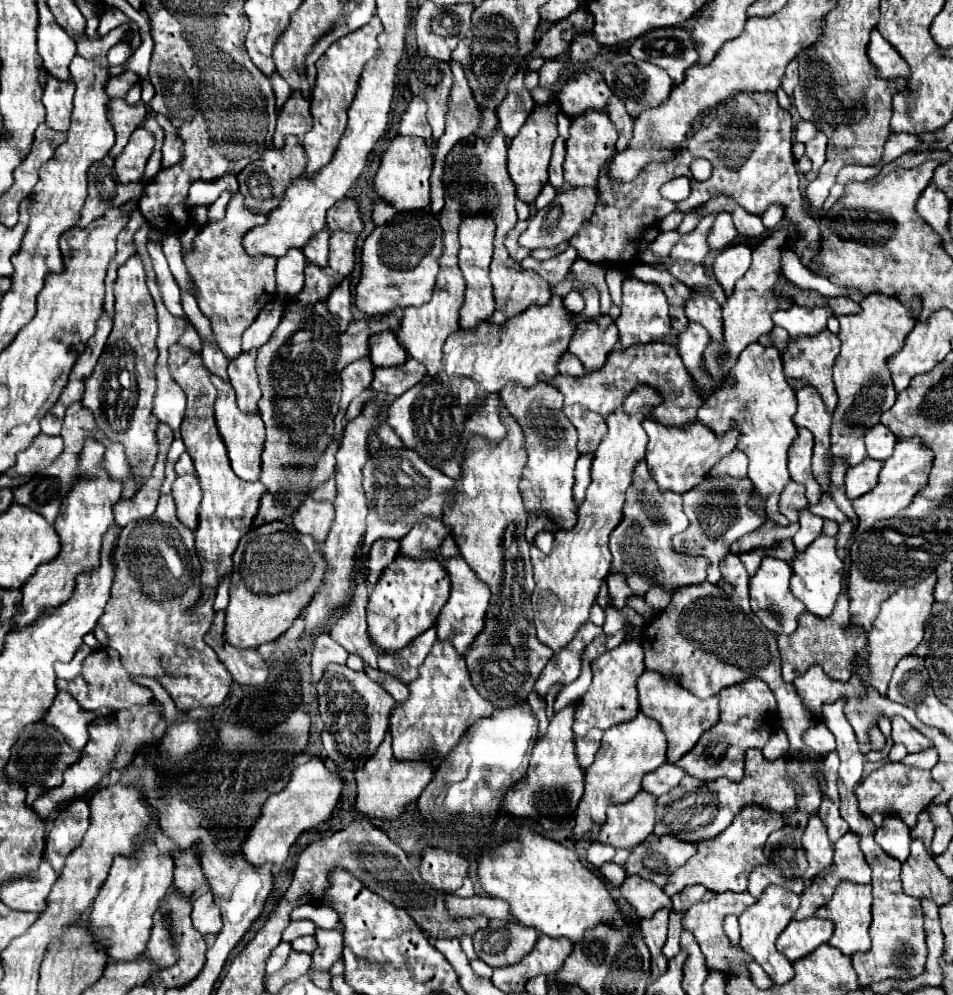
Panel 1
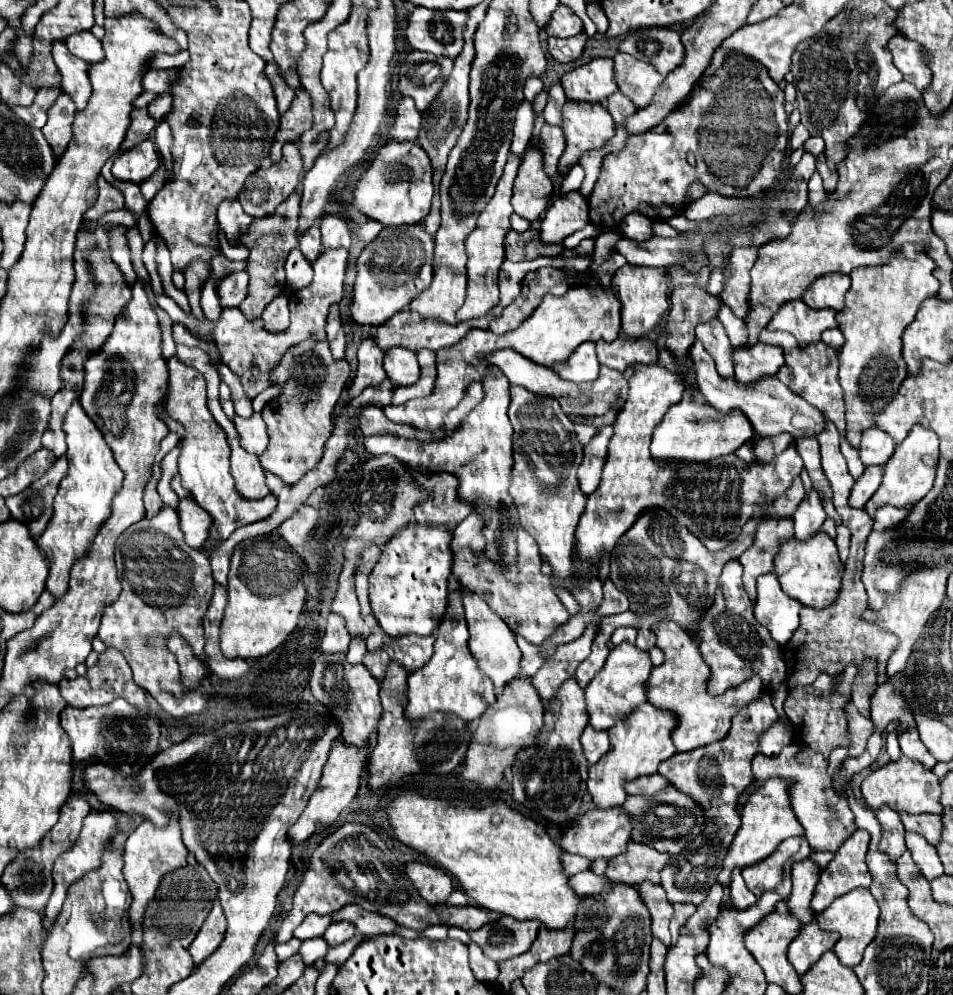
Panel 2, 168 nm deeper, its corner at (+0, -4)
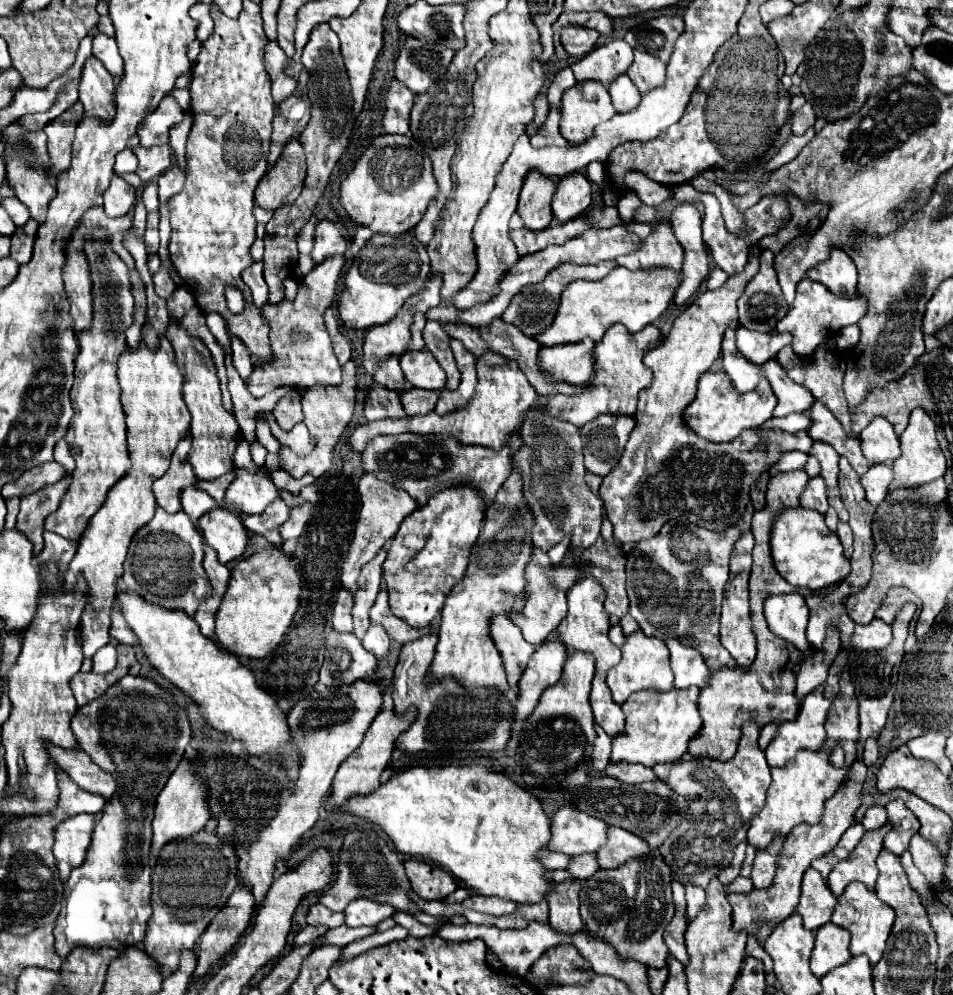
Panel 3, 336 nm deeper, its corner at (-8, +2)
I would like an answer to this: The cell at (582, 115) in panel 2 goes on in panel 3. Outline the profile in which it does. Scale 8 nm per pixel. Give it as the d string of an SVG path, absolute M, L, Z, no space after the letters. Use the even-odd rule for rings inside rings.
M594 80L576 82L562 96L560 132L570 144L582 144L596 124L610 120L614 114L610 94L602 84Z

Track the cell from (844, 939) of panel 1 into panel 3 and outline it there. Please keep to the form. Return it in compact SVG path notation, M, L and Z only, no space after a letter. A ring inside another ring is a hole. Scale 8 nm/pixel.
M852 882L844 890L844 894L838 898L834 914L832 914L832 922L836 926L850 930L850 934L852 934L850 952L854 956L864 954L870 958L870 964L878 964L878 960L882 958L882 952L886 948L886 940L890 936L892 924L894 924L894 910L888 904L884 904L882 900L878 900L878 896L874 892L866 890L864 884Z

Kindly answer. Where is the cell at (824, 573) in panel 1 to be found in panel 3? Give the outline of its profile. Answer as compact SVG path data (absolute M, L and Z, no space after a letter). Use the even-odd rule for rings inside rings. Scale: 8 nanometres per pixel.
M782 508L770 532L770 548L774 568L788 584L796 588L828 588L850 574L850 562L844 556L844 548L838 536L828 530L828 526L824 524L824 516L810 508Z

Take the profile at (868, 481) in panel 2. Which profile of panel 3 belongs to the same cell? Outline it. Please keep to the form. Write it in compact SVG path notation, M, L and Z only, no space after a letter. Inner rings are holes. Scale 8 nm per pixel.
M874 464L866 474L860 476L860 482L866 490L866 500L872 506L878 506L886 498L890 480L892 480L892 468L888 464Z

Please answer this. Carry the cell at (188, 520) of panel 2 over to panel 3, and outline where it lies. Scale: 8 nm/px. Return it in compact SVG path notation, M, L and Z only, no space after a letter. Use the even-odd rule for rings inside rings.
M216 508L198 520L198 528L202 530L208 544L218 552L218 560L222 564L244 556L248 530L244 528L242 518L234 512L226 508Z

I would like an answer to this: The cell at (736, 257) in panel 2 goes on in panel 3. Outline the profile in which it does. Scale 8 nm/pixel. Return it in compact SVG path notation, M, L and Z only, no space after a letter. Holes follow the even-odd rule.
M764 250L760 256L760 272L750 280L744 296L738 300L740 324L748 330L772 332L788 310L790 304L784 300L774 270L774 252Z

